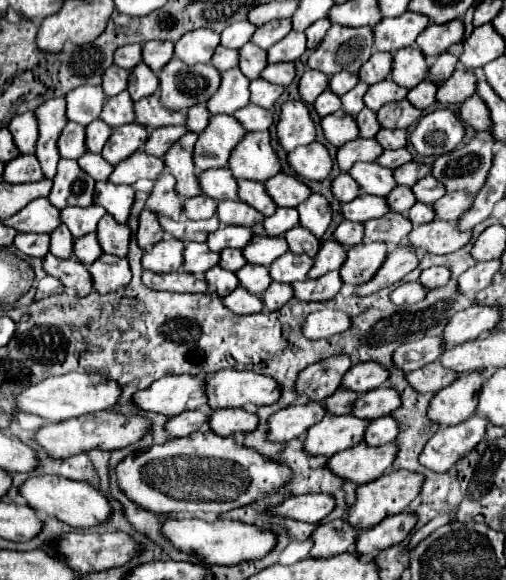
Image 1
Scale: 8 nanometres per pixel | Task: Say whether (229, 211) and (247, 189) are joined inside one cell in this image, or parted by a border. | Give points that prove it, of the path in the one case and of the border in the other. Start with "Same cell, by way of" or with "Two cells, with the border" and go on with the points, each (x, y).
Two cells, with the border (238, 199), (245, 202), (245, 204), (252, 206), (253, 208), (255, 208), (255, 210), (258, 210), (261, 214), (263, 214), (263, 216), (266, 217)

